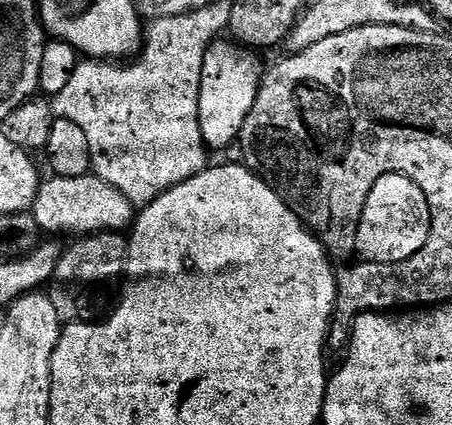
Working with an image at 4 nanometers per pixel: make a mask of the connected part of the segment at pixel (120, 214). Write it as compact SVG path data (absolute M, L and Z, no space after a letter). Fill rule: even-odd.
M51 175L49 179L39 183L32 209L34 220L43 233L67 232L70 238L81 238L96 232L122 232L135 223L136 205L99 176L64 178Z

